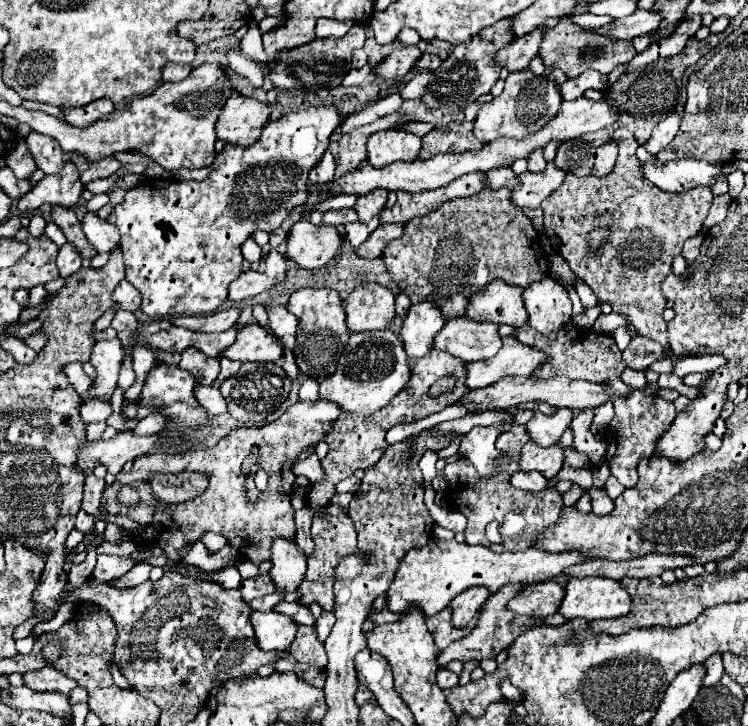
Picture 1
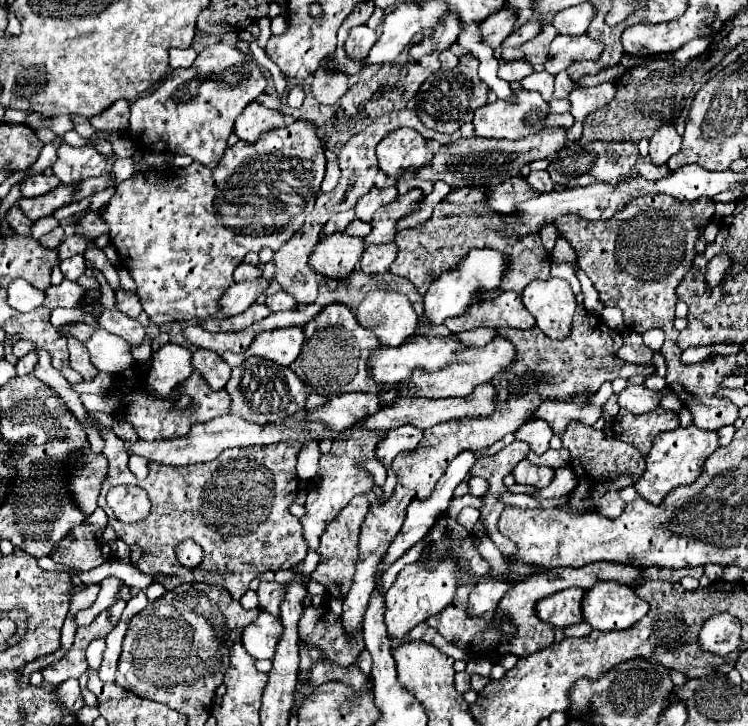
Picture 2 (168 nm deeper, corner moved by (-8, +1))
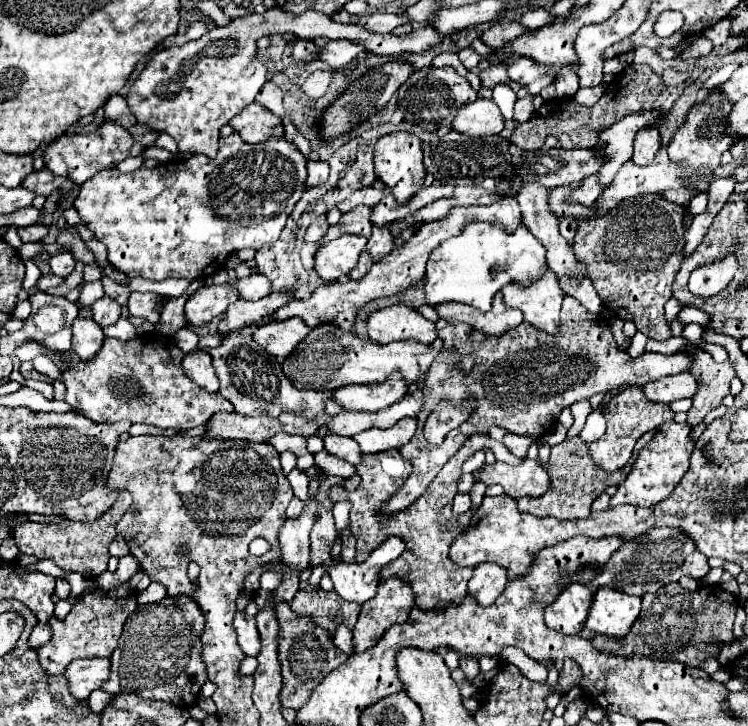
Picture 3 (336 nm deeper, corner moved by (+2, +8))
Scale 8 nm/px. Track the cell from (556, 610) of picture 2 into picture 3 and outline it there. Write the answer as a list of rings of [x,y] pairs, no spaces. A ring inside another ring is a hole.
[[[569,584],[561,596],[545,608],[545,624],[563,634],[579,634],[589,614],[593,590],[585,584]]]

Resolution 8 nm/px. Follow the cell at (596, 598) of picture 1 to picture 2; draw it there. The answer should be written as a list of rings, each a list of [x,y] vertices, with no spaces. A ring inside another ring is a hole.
[[[599,581],[595,587],[585,591],[583,619],[599,631],[629,629],[647,611],[649,603],[635,595],[629,585],[619,585],[615,581]]]

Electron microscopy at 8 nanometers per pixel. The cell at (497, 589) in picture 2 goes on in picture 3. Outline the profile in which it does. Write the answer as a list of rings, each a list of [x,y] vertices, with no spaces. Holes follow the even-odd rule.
[[[485,562],[481,566],[475,566],[473,570],[473,576],[469,580],[469,594],[481,606],[489,606],[503,594],[505,584],[507,570],[501,570],[501,566],[493,566],[493,562]]]

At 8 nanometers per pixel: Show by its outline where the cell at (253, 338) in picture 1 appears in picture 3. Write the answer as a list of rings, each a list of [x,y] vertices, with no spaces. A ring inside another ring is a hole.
[[[289,318],[289,320],[275,320],[269,324],[263,324],[259,328],[255,328],[253,332],[253,340],[269,350],[269,354],[273,356],[283,356],[287,358],[295,346],[309,334],[309,326],[305,326],[305,322],[301,318]]]

